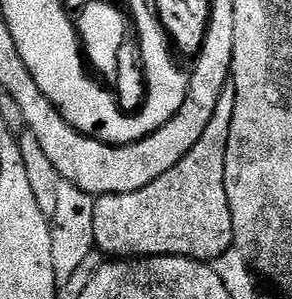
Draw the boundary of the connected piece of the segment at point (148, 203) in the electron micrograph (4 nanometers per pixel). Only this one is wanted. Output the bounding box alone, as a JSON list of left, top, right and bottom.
[92,84,236,263]

